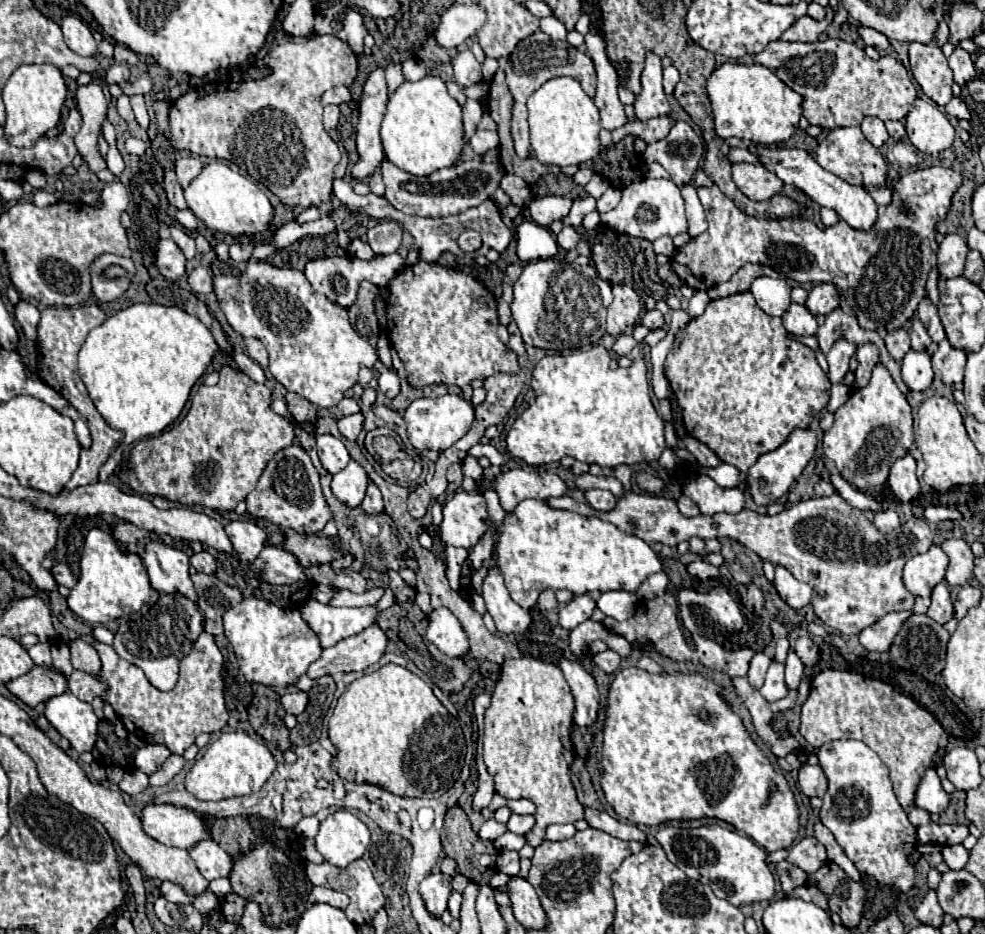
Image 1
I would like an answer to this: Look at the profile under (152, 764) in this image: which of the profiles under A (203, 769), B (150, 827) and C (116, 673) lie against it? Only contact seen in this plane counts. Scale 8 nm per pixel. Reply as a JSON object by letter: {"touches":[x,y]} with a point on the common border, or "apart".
{"A":"apart","B":"apart","C":{"touches":[160,743]}}

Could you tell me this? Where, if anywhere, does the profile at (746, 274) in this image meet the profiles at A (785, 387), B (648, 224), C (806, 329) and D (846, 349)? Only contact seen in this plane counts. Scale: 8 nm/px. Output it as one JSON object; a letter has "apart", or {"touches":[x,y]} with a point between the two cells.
{"A":{"touches":[729,295]},"B":"apart","C":"apart","D":"apart"}

